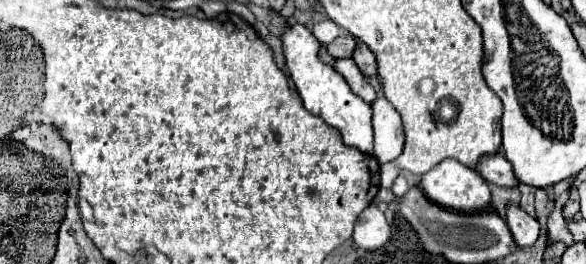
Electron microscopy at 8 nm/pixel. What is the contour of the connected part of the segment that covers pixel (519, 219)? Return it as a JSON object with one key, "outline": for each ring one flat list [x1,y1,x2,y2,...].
{"outline":[[508,205,508,227,518,247,530,247,538,239,538,221,518,205]]}

